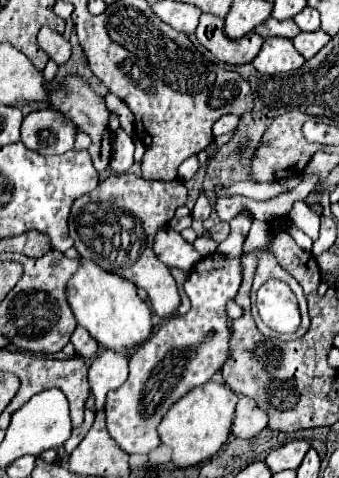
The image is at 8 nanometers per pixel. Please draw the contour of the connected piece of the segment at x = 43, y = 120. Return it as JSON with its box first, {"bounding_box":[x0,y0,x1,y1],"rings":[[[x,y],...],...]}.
{"bounding_box":[22,109,74,155],"rings":[[[56,109],[32,111],[22,121],[22,143],[42,155],[66,153],[74,147],[74,123]]]}

